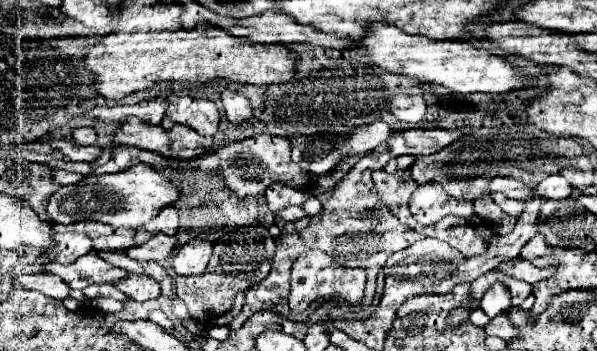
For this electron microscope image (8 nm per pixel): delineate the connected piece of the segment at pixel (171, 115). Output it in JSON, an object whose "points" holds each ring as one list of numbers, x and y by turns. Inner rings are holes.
{"points":[[175,96,169,98,169,110,165,114,165,122,187,124,201,136,215,136,219,130,219,110,215,102,191,96]]}

